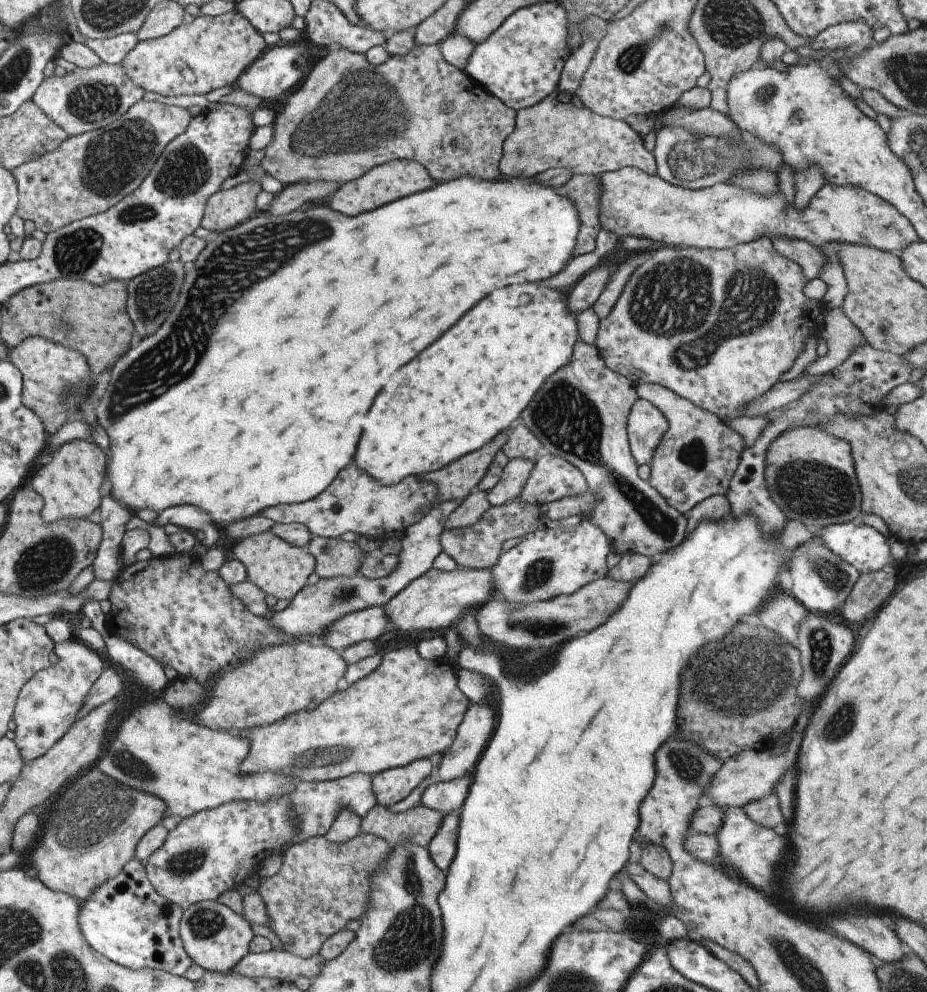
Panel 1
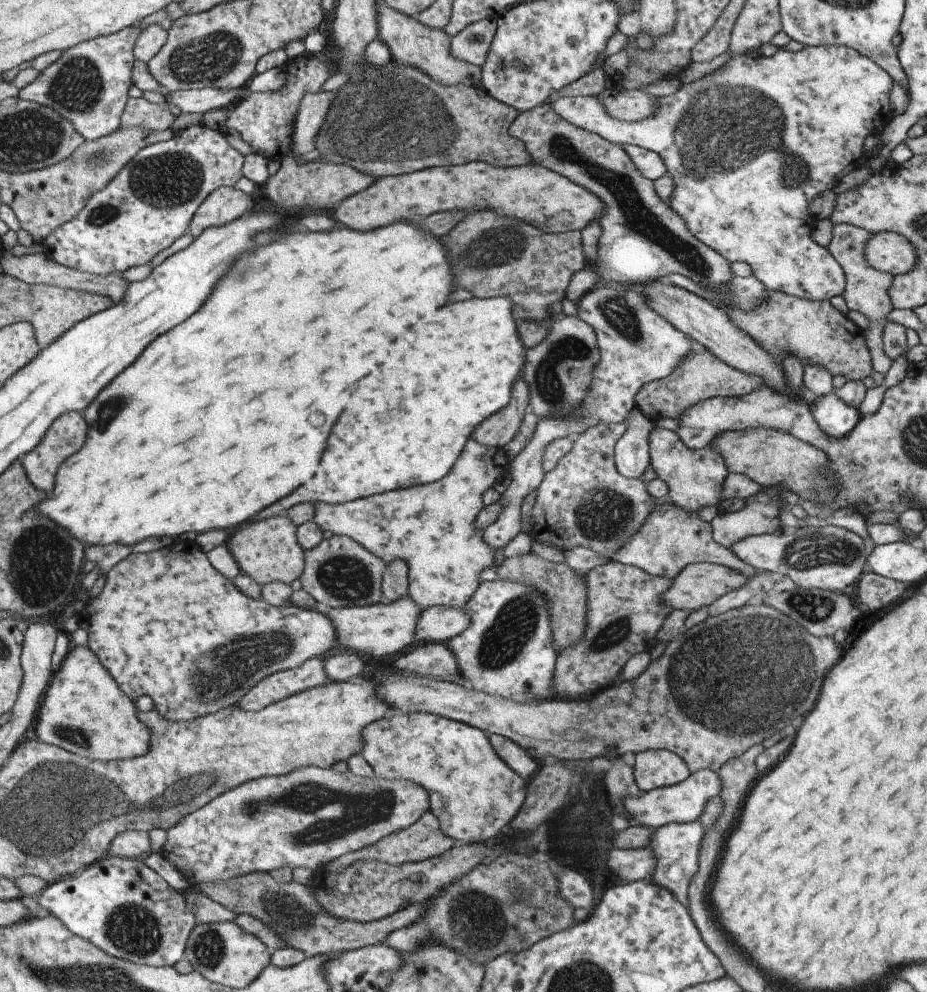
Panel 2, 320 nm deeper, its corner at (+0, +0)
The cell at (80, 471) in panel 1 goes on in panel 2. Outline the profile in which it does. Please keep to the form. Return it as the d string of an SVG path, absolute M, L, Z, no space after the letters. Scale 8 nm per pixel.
M73 411L64 412L48 426L48 430L40 442L21 456L24 473L33 487L49 494L51 486L53 486L53 474L56 474L56 470L67 456L71 456L73 452L77 452L81 448L85 430L87 430L87 426L85 426L82 413Z

